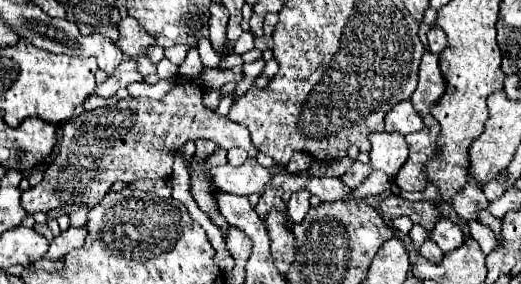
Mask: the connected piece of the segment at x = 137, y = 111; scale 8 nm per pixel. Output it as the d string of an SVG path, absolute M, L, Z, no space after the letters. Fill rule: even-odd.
M179 76L163 100L123 98L113 108L97 108L71 118L61 126L57 154L49 160L43 180L23 192L21 206L27 214L49 212L69 204L93 208L105 198L113 182L169 178L173 166L169 152L189 140L207 138L225 150L243 148L249 156L257 156L249 130L205 108L203 94L205 90L195 80Z

